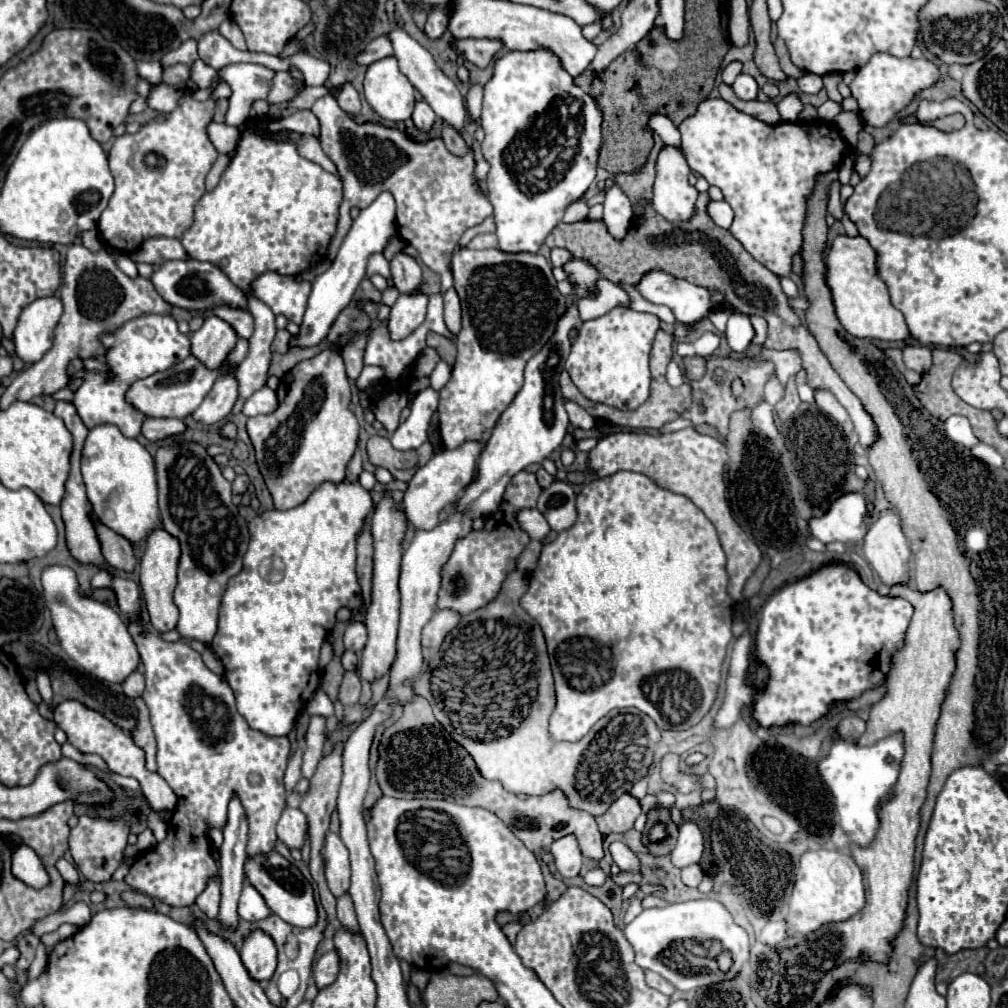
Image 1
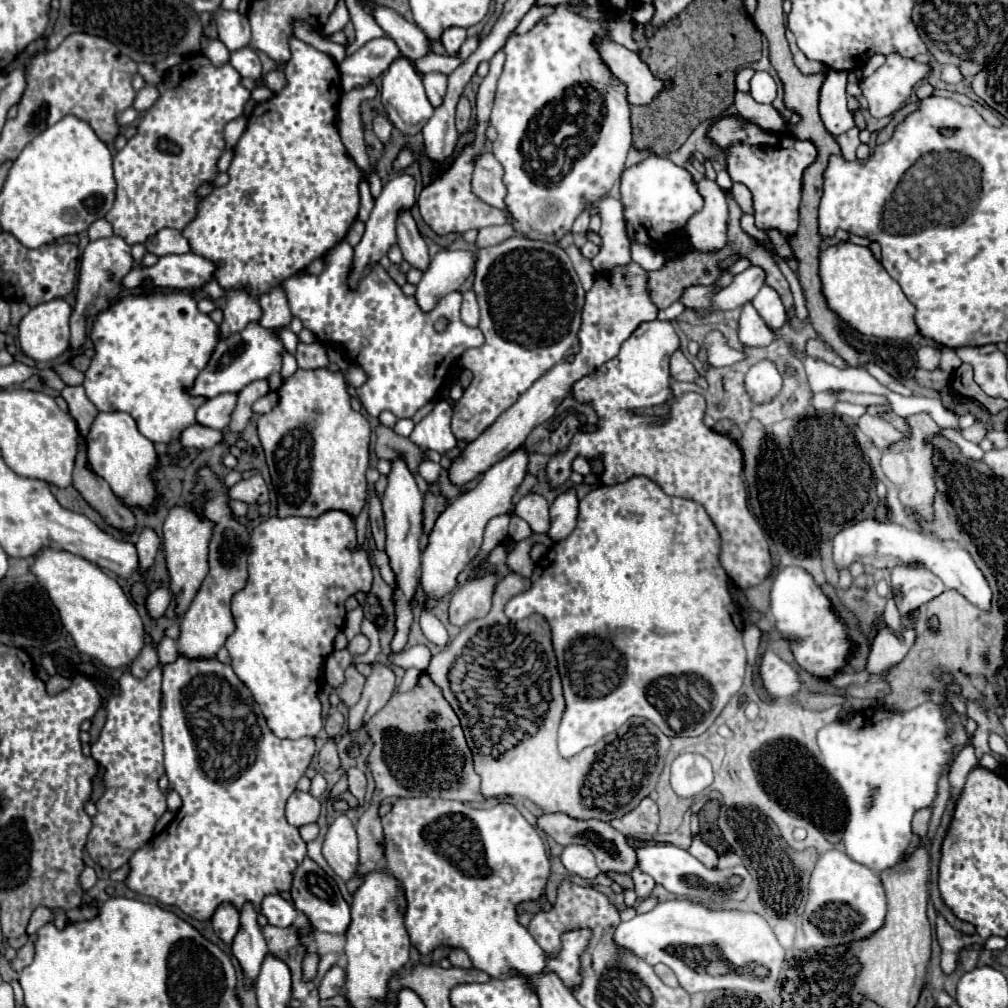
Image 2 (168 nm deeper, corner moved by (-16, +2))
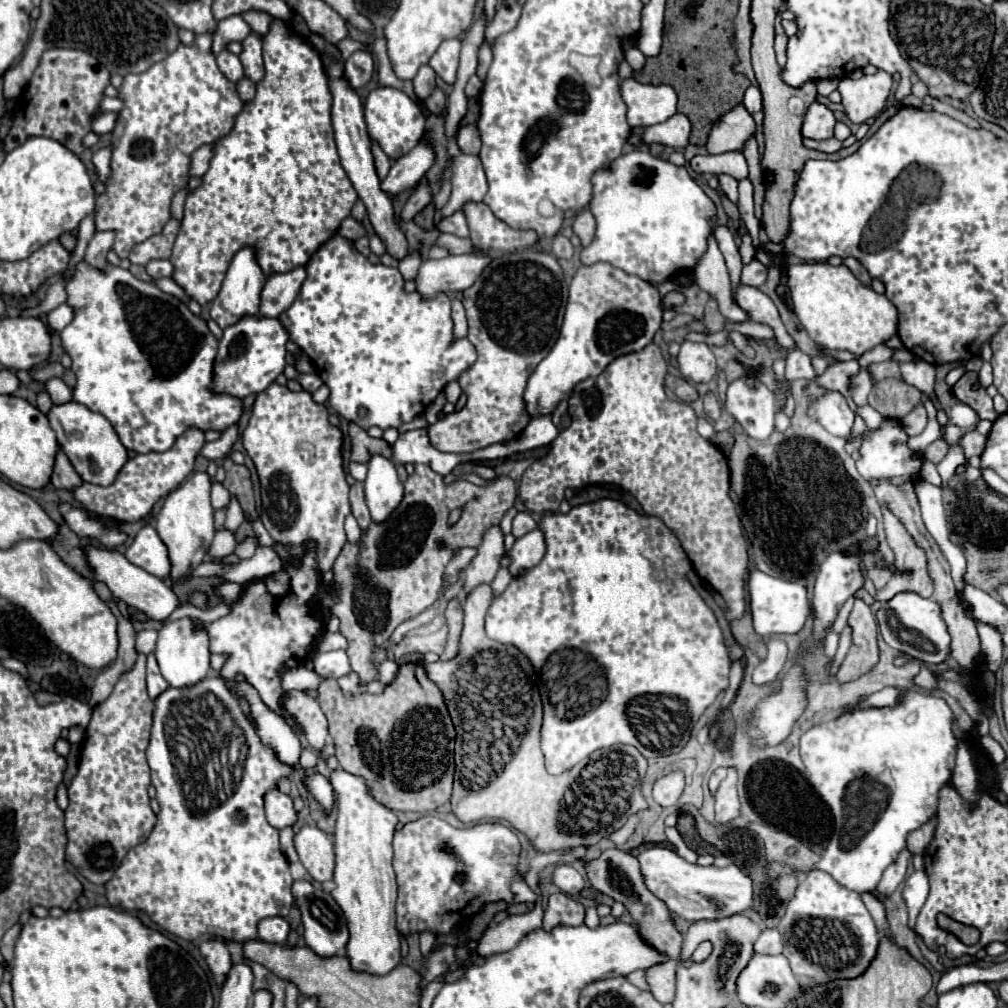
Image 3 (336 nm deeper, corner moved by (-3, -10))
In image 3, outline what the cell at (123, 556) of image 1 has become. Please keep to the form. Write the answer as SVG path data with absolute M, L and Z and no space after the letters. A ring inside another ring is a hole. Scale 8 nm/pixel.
M57 451L51 483L55 485L55 489L67 489L67 491L71 491L71 487L79 487L79 483L83 483L81 477L77 475L77 471L73 469L73 465L69 463L67 455L63 455L63 451Z

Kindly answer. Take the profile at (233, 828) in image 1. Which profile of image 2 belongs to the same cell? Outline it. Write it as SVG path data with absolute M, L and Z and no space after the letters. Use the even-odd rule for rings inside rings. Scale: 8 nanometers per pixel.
M250 903L242 907L240 913L240 931L232 943L232 953L238 959L244 973L244 987L254 987L260 973L262 961L268 955L262 931L256 923L256 911Z

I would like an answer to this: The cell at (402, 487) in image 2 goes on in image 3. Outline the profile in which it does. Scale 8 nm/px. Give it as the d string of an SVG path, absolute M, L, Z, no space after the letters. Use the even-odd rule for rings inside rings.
M373 455L367 467L369 473L363 483L365 501L371 511L371 519L375 523L383 523L383 519L387 519L387 515L391 515L391 511L395 511L395 507L403 501L403 485L397 479L395 465L389 459Z

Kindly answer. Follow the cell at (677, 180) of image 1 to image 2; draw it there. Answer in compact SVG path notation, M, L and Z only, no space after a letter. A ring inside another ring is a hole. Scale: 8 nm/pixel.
M708 179L698 181L700 195L704 195L704 211L694 215L688 223L690 243L696 251L718 253L728 245L728 203L722 189Z

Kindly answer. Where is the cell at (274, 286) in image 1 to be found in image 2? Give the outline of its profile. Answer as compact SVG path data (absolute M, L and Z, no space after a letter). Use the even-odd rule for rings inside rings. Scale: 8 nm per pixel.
M340 241L336 247L332 247L326 255L324 255L324 271L320 275L308 275L308 273L298 273L290 279L286 279L282 283L282 287L286 289L288 295L288 303L292 309L292 315L298 317L302 321L302 325L306 329L310 329L318 341L322 343L330 343L330 345L338 345L342 349L346 349L346 355L364 369L366 373L366 383L362 387L356 389L356 395L360 397L364 409L372 415L378 417L382 411L392 411L398 419L402 417L412 417L420 407L424 407L428 401L432 401L432 397L436 395L438 387L442 385L450 365L470 347L480 347L484 343L484 335L480 329L472 329L466 327L460 319L460 303L462 303L462 293L454 291L448 293L446 297L442 297L434 311L424 313L418 305L414 297L406 297L400 289L400 285L396 285L388 271L376 263L370 273L366 277L362 277L362 281L358 283L356 289L348 287L348 275L352 271L352 261L354 261L354 249L352 245L348 245L348 241ZM438 319L446 319L448 325L442 333L438 333L434 329L434 323Z

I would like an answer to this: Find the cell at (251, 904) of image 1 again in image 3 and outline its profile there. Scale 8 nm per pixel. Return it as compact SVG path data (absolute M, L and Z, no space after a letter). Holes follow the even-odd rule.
M283 917L261 919L257 929L259 929L259 939L267 941L267 943L283 945L287 941L287 935L289 935L289 923Z

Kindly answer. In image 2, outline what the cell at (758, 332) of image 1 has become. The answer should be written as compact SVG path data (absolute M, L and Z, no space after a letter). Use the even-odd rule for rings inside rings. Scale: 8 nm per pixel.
M764 285L758 291L758 295L752 299L752 303L754 303L758 315L766 321L766 325L769 327L780 329L787 322L787 312L780 301L780 295L772 287Z

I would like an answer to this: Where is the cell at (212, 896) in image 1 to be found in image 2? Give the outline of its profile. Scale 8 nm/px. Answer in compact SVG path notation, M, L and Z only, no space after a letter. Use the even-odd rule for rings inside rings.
M224 905L218 907L218 911L212 917L212 927L216 931L216 935L226 943L232 945L234 935L240 929L240 913L232 907L232 905Z

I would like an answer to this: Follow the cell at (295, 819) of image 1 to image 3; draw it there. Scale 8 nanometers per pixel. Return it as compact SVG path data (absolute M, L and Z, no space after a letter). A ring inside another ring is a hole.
M273 789L265 795L265 811L267 821L275 829L293 827L297 823L297 811L289 795L283 795L279 789Z

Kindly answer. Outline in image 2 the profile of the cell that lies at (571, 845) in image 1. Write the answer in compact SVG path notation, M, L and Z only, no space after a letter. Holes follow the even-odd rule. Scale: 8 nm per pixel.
M568 845L562 853L562 863L568 873L580 875L582 879L594 879L600 873L592 859L592 853L582 845Z

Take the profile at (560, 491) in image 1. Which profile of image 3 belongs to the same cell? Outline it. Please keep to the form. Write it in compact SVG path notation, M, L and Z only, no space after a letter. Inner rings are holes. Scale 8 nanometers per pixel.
M537 527L535 531L519 537L513 545L513 549L507 553L511 557L511 565L509 571L517 577L525 571L529 571L531 567L535 567L543 555L545 555L545 539L543 539L543 531Z

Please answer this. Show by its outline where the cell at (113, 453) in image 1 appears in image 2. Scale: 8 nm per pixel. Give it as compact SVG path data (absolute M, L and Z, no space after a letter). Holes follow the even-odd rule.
M124 411L98 413L86 435L86 445L88 445L88 463L92 465L96 475L108 481L112 491L118 497L122 497L124 503L136 507L154 505L156 491L150 473L158 463L158 455L154 451L154 443L144 435L140 435L136 421L128 413Z

